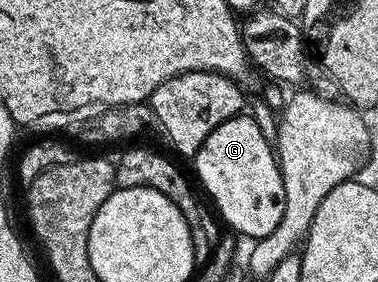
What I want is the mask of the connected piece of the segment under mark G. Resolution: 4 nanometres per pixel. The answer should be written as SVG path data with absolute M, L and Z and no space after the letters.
M248 116L225 120L195 153L195 174L203 181L219 214L236 235L248 234L251 240L270 235L281 223L283 197L282 172L272 143L267 143L263 130Z

